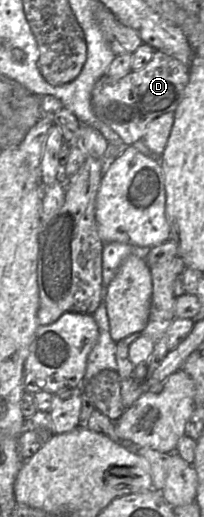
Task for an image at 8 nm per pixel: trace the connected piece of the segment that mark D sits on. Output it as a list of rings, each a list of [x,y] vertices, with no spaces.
[[[155,50],[151,61],[143,69],[132,70],[118,80],[108,75],[100,78],[92,90],[92,108],[95,115],[115,131],[125,145],[132,145],[143,138],[149,124],[155,118],[176,110],[188,81],[188,65],[160,50]]]

